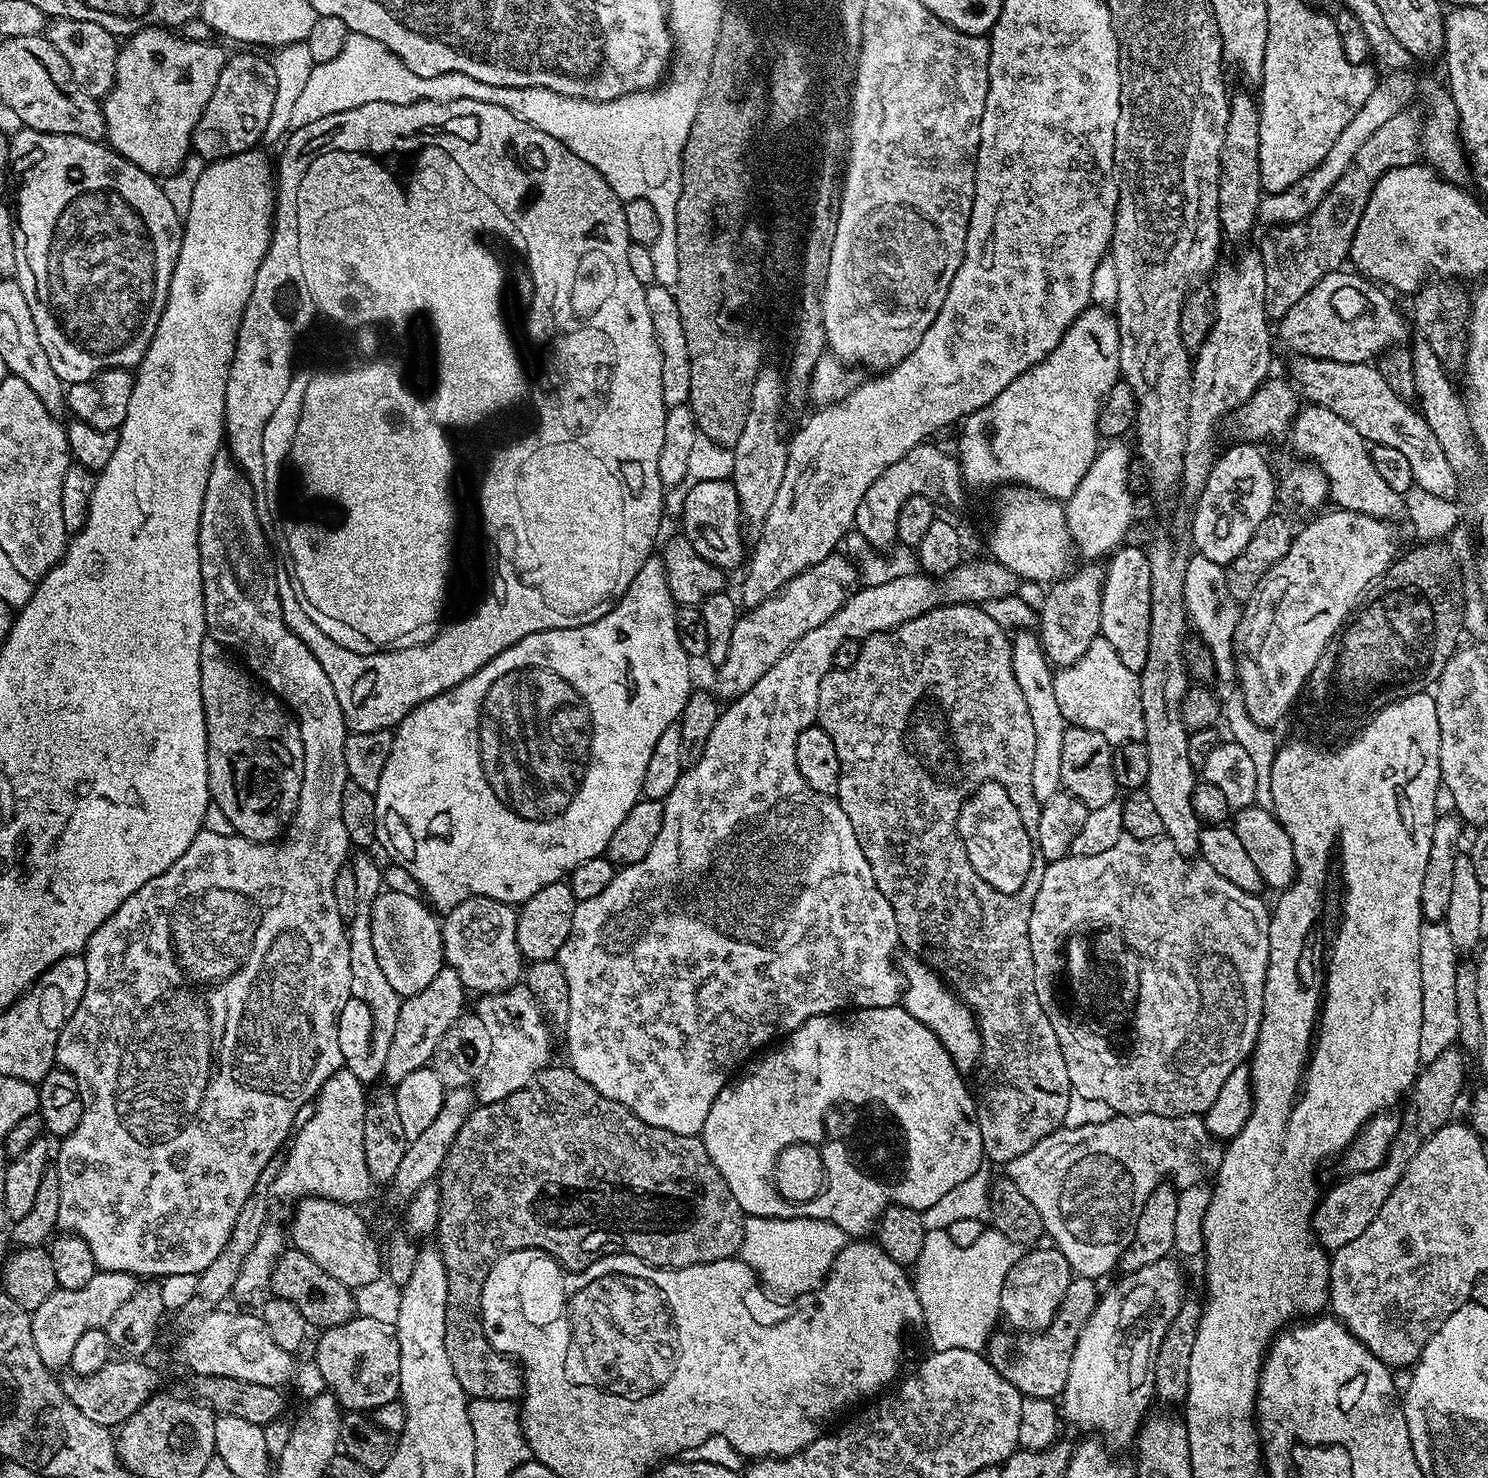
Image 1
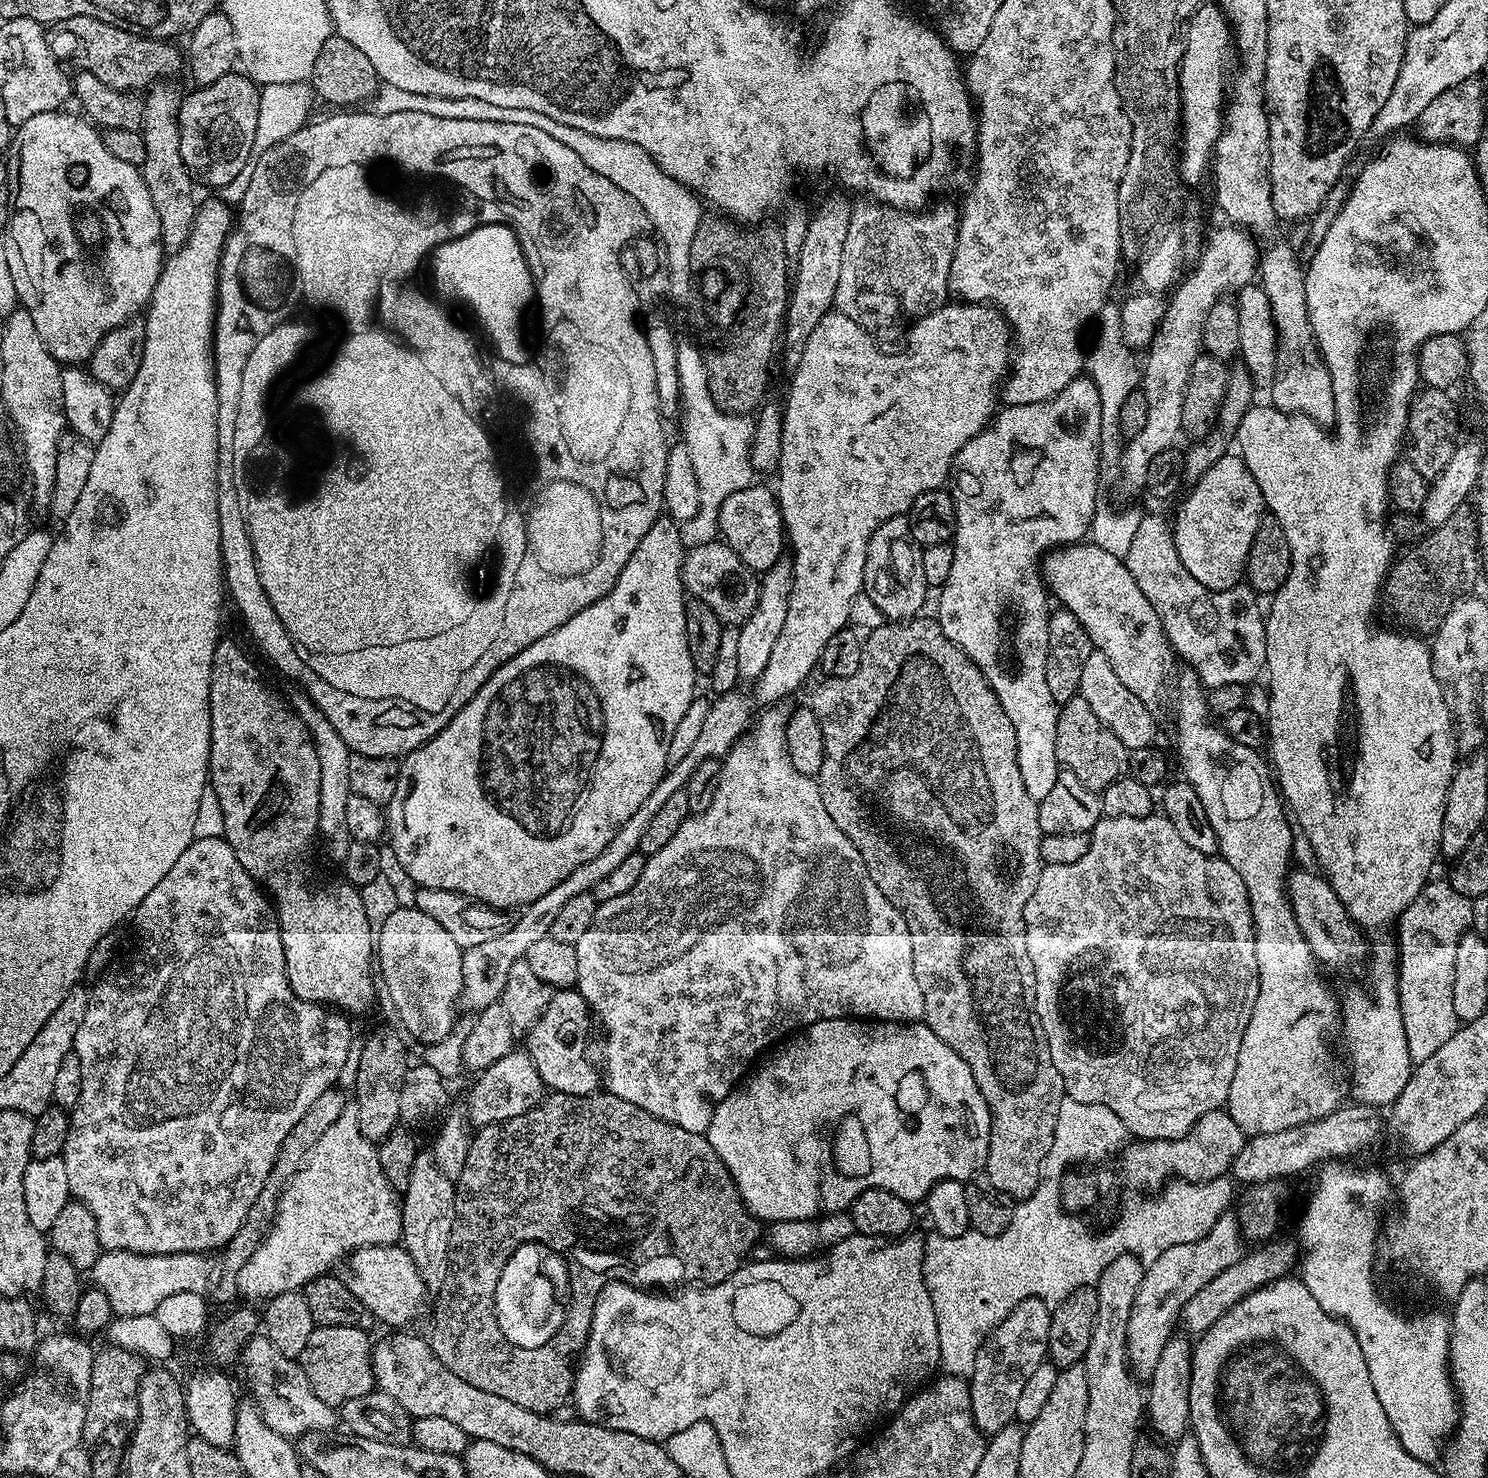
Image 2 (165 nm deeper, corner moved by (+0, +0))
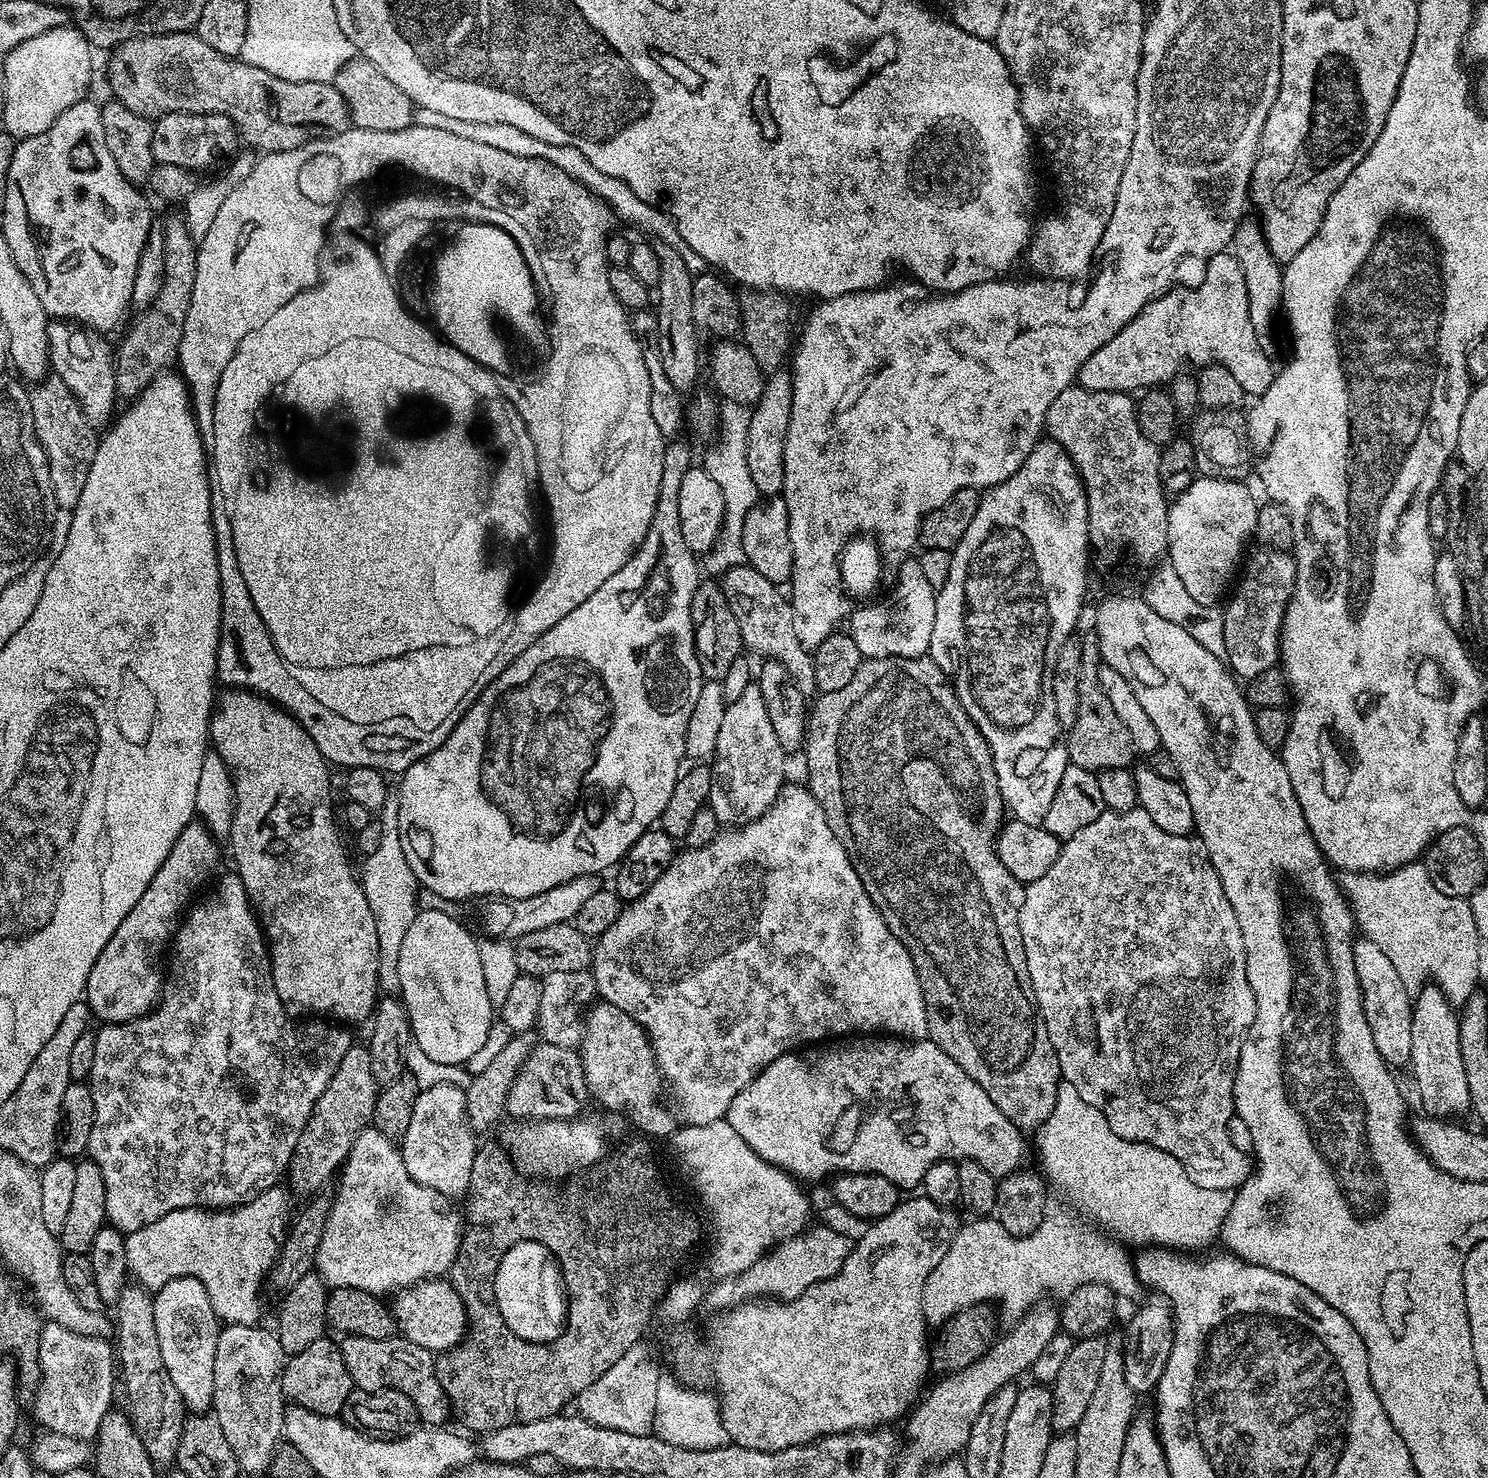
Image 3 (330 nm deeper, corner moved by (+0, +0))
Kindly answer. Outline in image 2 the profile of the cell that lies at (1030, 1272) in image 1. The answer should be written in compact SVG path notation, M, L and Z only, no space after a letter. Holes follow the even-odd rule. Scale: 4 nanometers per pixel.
M1026 1298L1018 1306L1014 1306L1014 1310L1010 1310L1010 1314L1006 1314L1003 1322L982 1342L982 1346L974 1358L968 1386L974 1422L980 1427L981 1432L985 1434L997 1432L1016 1420L1015 1410L1017 1409L1018 1398L1021 1397L1021 1391L1024 1389L1030 1374L1033 1374L1040 1364L1045 1363L1048 1356L1051 1325L1052 1308L1043 1300Z

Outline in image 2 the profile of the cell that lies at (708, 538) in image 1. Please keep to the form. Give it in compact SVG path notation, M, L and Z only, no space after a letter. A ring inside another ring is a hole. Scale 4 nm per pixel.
M753 482L748 488L730 494L721 504L719 535L742 558L751 572L763 574L781 560L786 549L784 519L780 513L780 502L775 491Z

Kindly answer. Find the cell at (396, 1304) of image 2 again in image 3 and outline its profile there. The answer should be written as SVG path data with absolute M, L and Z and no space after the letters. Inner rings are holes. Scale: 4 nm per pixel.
M451 1279L422 1280L409 1288L401 1288L391 1297L390 1307L397 1333L414 1346L422 1346L429 1354L449 1352L466 1335L468 1319L464 1303L453 1290Z

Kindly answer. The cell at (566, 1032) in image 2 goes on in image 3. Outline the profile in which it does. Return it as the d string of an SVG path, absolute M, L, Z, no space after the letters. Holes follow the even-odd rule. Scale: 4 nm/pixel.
M596 1002L587 1009L584 1018L584 1039L578 1049L580 1054L580 1061L584 1064L584 1073L586 1074L586 1086L588 1087L588 1095L593 1101L597 1100L604 1108L609 1108L612 1114L620 1114L616 1112L628 1112L630 1119L636 1123L636 1128L640 1132L645 1132L648 1136L665 1136L671 1137L678 1127L678 1116L671 1107L664 1108L664 1104L660 1101L660 1088L662 1092L662 1077L660 1075L660 1067L656 1064L654 1058L654 1050L652 1044L648 1040L647 1034L644 1033L644 1028L638 1022L634 1022L634 1018L630 1018L630 1014L626 1014L626 1010L618 1010L618 1006L613 1004L605 1004L603 1002Z

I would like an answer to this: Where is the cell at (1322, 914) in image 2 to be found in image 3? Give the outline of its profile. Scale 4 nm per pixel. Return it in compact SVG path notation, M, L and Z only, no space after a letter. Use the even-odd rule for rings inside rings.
M1360 938L1352 945L1354 950L1354 970L1358 970L1358 982L1362 994L1362 1006L1366 1014L1366 1022L1370 1022L1370 1034L1374 1034L1374 1046L1378 1046L1378 1054L1393 1069L1411 1065L1410 1058L1410 1026L1412 1025L1413 993L1398 978L1398 970L1378 950L1374 941Z

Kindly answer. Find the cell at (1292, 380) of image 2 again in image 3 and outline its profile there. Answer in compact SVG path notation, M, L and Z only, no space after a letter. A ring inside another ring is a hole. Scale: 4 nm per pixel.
M1245 218L1237 224L1230 248L1242 266L1242 278L1246 278L1246 298L1250 302L1250 323L1254 325L1258 346L1263 352L1275 353L1276 316L1278 320L1282 312L1284 269L1281 261L1276 260L1274 254L1270 254L1270 246L1266 242L1264 231L1255 219Z

